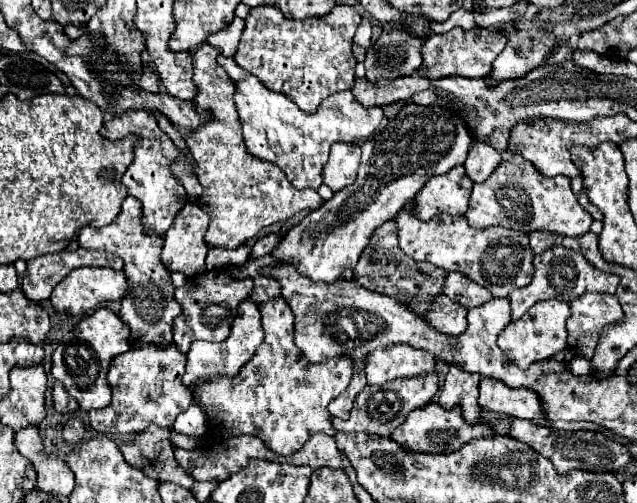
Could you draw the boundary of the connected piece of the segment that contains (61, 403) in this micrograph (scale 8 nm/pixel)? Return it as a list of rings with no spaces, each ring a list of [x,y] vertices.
[[[57,380],[53,384],[53,404],[55,404],[55,410],[57,412],[75,412],[79,408],[77,400],[71,398],[67,394],[67,390],[63,388],[63,384],[59,384]]]

